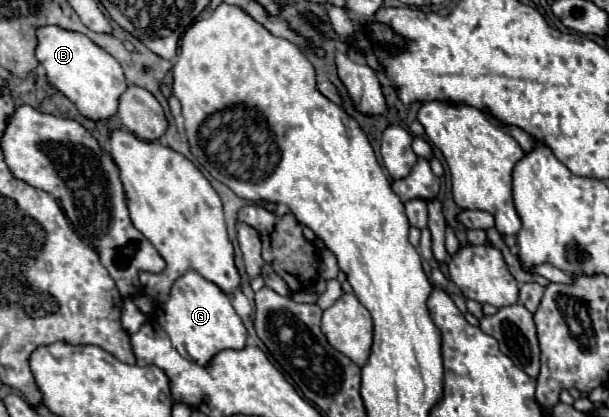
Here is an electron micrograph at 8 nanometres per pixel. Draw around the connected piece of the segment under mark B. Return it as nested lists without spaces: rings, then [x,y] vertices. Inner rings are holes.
[[[48,26],[38,32],[36,58],[46,70],[48,82],[68,96],[78,112],[88,120],[108,120],[118,112],[118,98],[126,92],[128,82],[116,58],[108,56],[88,36],[80,32],[64,32],[62,28]]]

